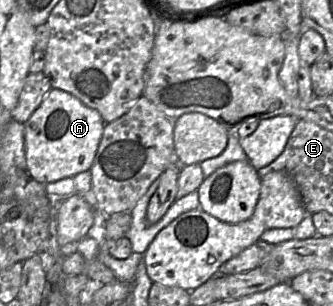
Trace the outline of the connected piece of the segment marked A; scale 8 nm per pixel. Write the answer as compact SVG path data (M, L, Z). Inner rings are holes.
M52 88L24 123L26 171L38 182L47 184L64 178L73 178L81 172L91 170L105 124L96 109L86 106L69 92Z

